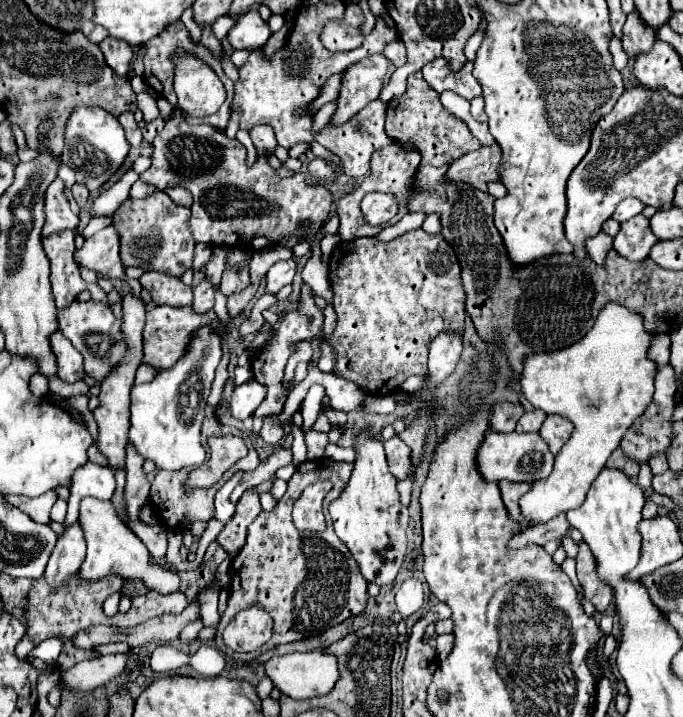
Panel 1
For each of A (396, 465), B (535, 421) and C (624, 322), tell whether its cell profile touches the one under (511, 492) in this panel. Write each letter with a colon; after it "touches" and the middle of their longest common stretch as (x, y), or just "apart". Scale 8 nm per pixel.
A: apart
B: apart
C: touches (519, 506)

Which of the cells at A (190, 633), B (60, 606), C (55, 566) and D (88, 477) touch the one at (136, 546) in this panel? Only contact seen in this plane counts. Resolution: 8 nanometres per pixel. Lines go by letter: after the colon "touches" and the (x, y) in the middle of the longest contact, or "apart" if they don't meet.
A: apart
B: touches (101, 578)
C: touches (85, 543)
D: touches (89, 496)

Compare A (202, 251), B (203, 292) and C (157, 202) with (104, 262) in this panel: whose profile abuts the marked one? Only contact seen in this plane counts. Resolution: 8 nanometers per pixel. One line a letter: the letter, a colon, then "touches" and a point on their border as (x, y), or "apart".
A: apart
B: apart
C: touches (119, 245)

